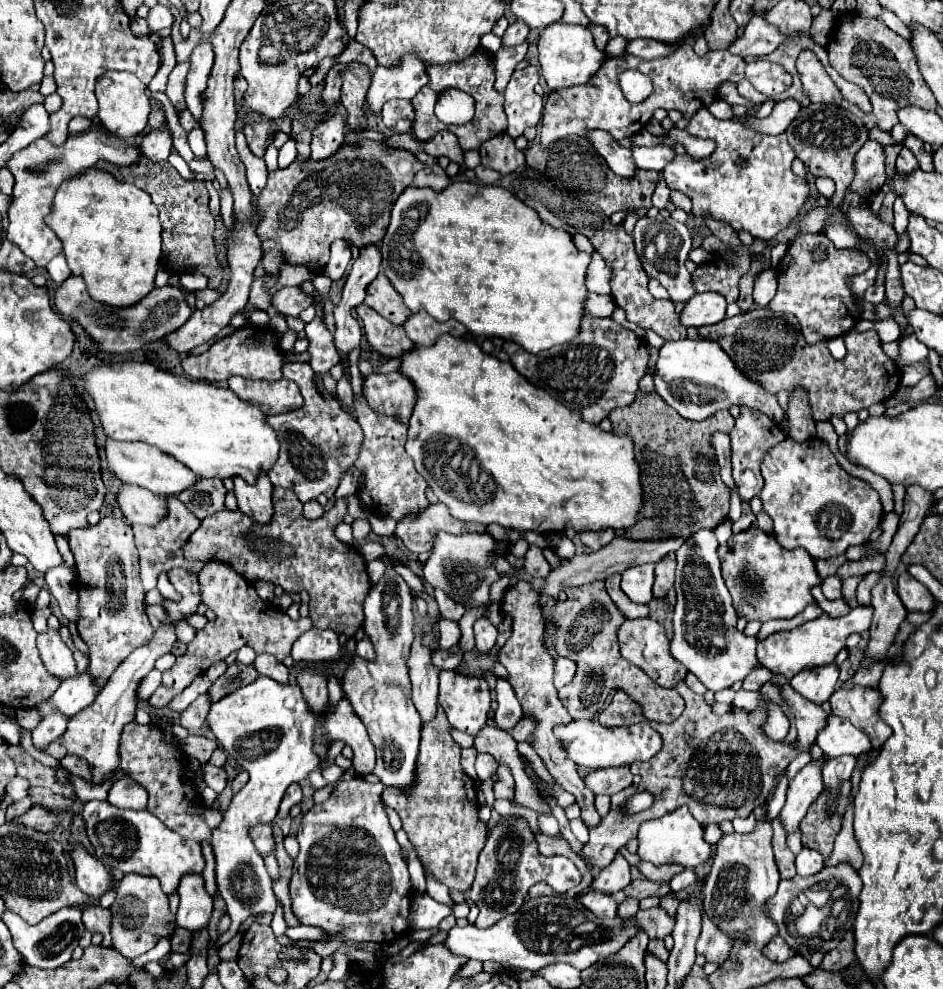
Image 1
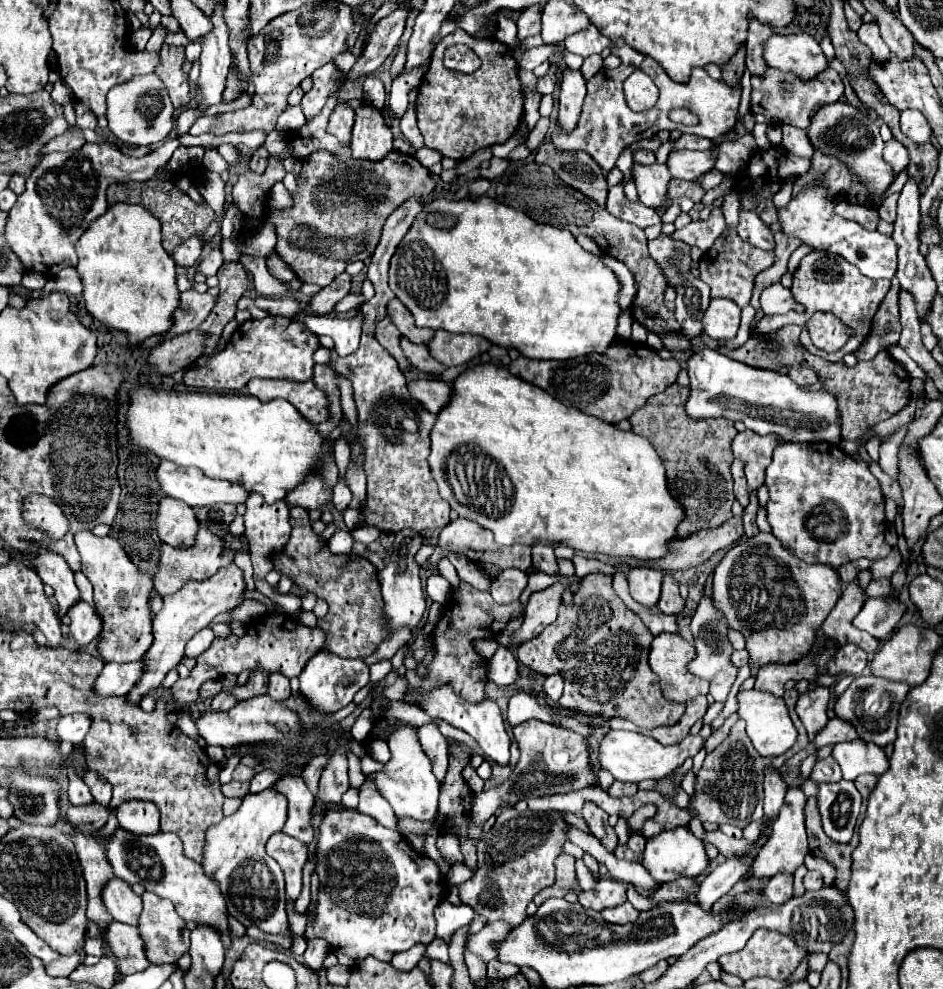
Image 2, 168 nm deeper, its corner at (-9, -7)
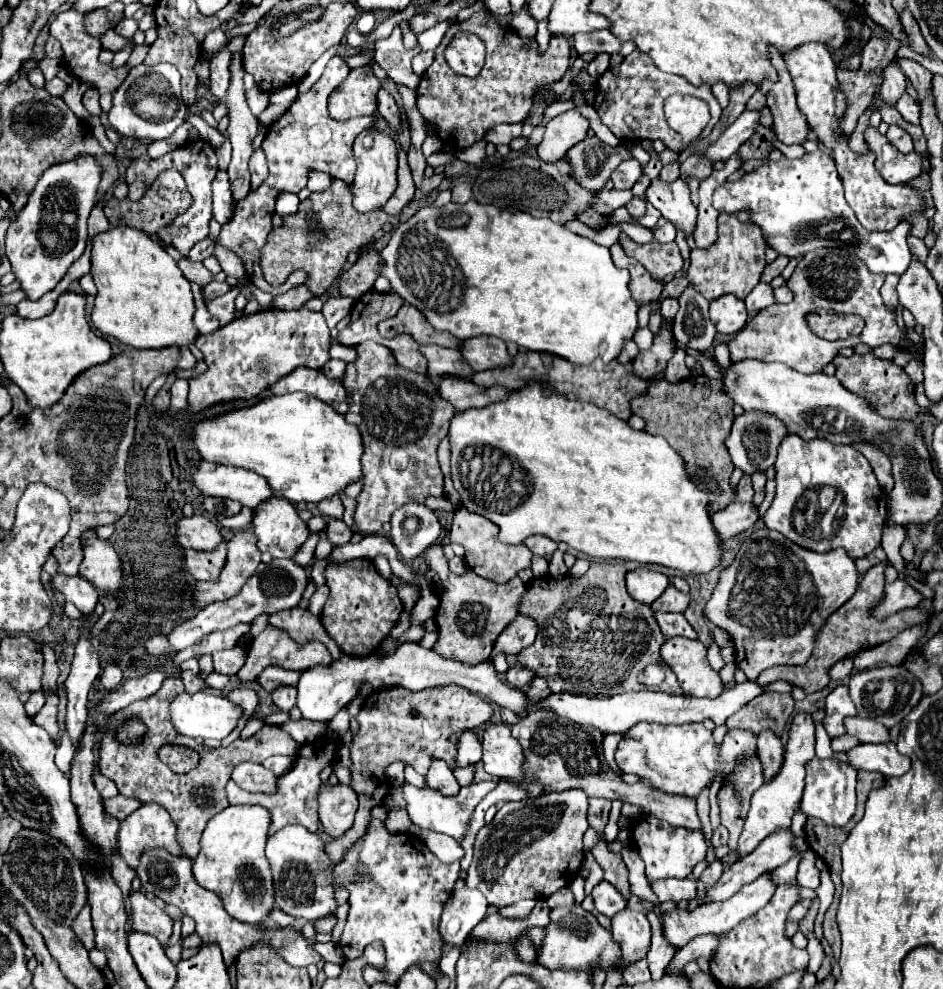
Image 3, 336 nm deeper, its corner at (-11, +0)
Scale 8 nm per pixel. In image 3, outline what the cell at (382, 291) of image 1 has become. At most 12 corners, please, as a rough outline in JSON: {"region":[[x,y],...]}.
{"region":[[410,304],[380,322],[384,338],[410,334],[418,344],[462,346],[452,334],[434,330]]}

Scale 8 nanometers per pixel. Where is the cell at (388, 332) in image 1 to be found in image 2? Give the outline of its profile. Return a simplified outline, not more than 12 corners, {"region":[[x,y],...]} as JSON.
{"region":[[400,337],[402,351],[412,367],[430,375],[446,369],[430,357],[426,345]]}

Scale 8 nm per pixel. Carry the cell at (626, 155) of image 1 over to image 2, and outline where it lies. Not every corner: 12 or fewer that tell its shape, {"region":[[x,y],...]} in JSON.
{"region":[[634,163],[630,177],[648,207],[666,201],[666,165]]}

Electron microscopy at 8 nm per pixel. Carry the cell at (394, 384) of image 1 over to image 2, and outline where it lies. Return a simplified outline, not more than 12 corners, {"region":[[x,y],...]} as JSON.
{"region":[[432,379],[406,383],[430,413],[450,399],[450,385]]}

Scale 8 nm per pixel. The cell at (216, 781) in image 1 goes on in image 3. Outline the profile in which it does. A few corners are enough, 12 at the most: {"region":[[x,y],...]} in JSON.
{"region":[[256,762],[234,768],[246,792],[276,794],[276,776]]}

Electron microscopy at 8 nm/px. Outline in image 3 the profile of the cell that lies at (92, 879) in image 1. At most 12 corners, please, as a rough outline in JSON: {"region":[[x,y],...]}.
{"region":[[132,892],[134,930],[166,948],[172,918],[142,892]]}

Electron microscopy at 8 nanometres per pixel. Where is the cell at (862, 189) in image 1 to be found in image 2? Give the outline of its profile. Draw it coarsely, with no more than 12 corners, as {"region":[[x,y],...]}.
{"region":[[892,139],[884,147],[888,161],[898,175],[910,163],[906,147]]}

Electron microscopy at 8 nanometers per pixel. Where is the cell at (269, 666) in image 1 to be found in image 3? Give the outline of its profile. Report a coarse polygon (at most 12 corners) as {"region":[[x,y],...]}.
{"region":[[276,688],[272,700],[282,712],[296,706],[296,688]]}

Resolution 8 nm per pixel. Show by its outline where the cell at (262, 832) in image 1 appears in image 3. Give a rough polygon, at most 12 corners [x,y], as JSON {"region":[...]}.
{"region":[[318,834],[268,838],[276,906],[308,922],[336,912],[334,864]]}

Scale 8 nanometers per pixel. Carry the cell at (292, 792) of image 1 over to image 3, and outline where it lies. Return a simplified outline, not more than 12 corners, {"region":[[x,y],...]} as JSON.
{"region":[[320,736],[300,748],[274,796],[226,786],[230,804],[270,812],[268,836],[288,824],[318,830],[320,772],[338,742]]}

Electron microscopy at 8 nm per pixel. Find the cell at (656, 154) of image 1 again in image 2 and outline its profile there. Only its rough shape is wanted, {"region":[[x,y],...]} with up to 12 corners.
{"region":[[672,151],[672,177],[692,181],[714,169],[714,151]]}

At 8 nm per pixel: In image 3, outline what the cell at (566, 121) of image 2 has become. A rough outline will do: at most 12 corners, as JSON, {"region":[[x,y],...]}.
{"region":[[578,110],[552,118],[536,152],[558,162],[586,138],[588,118]]}

